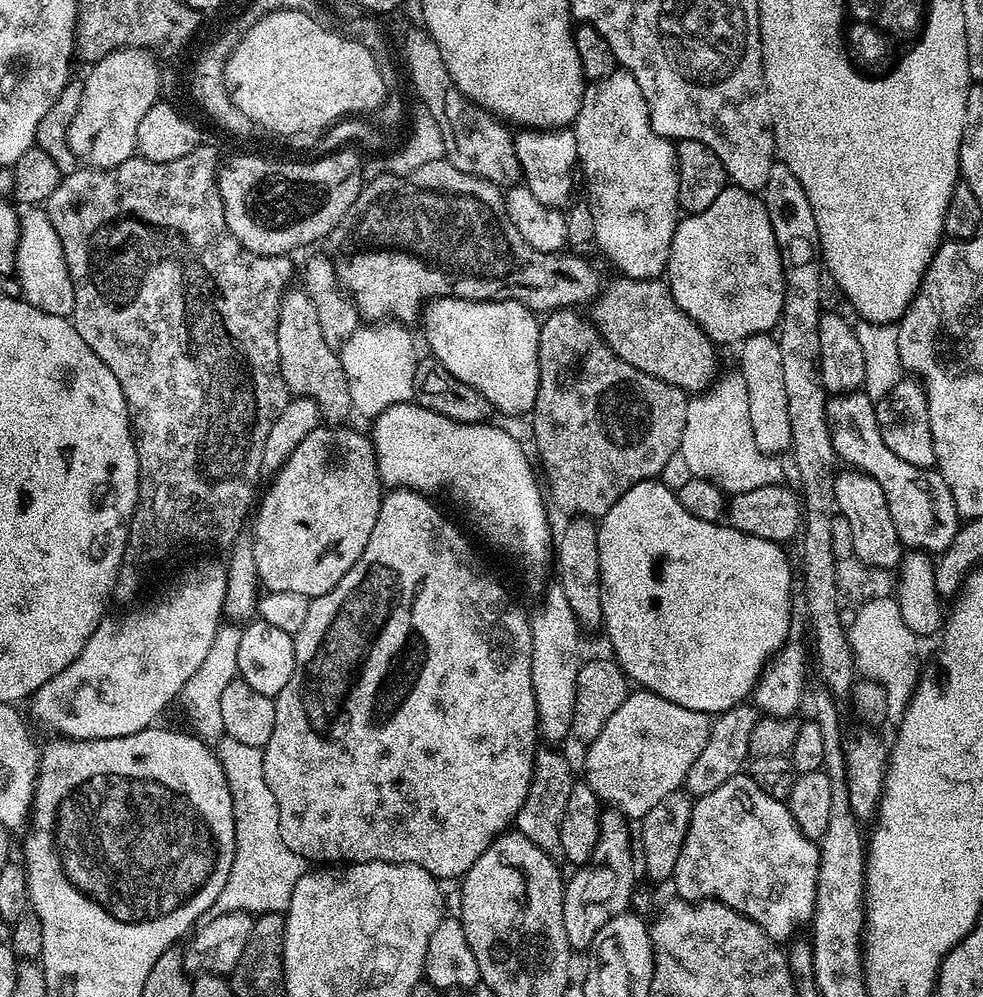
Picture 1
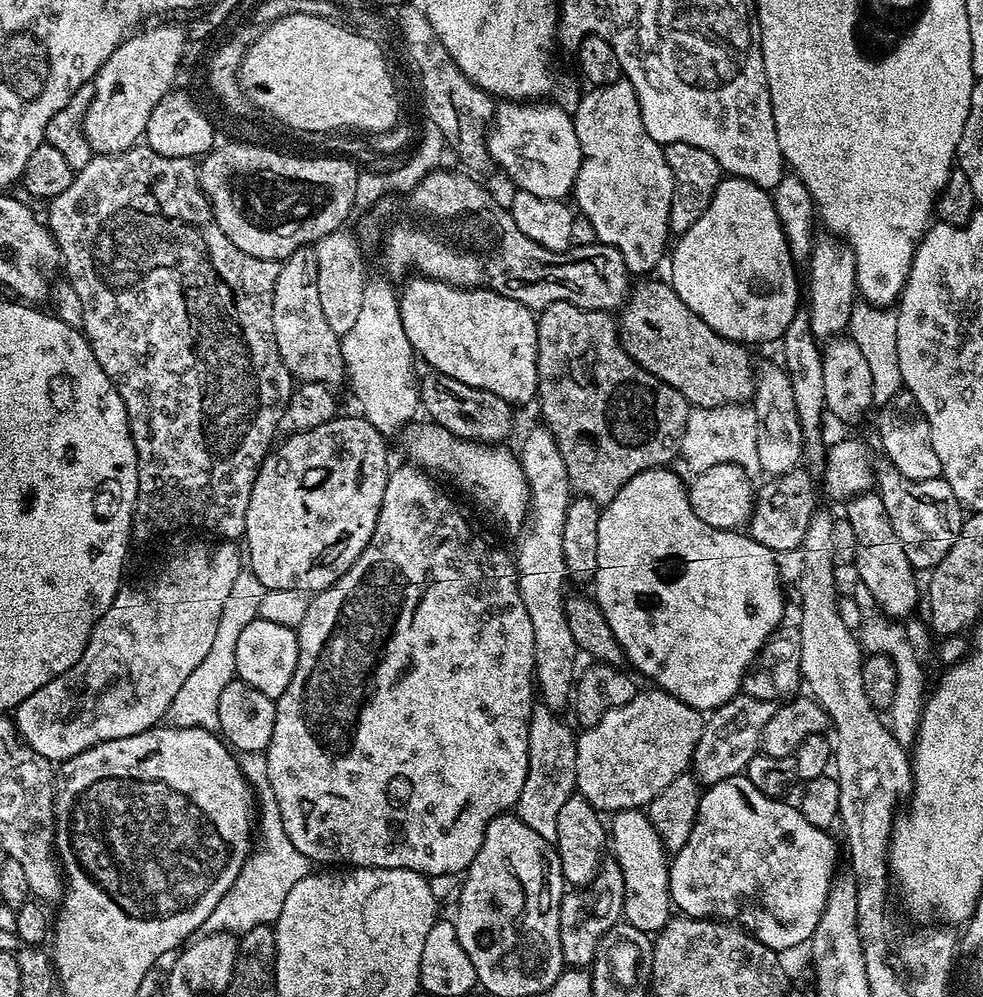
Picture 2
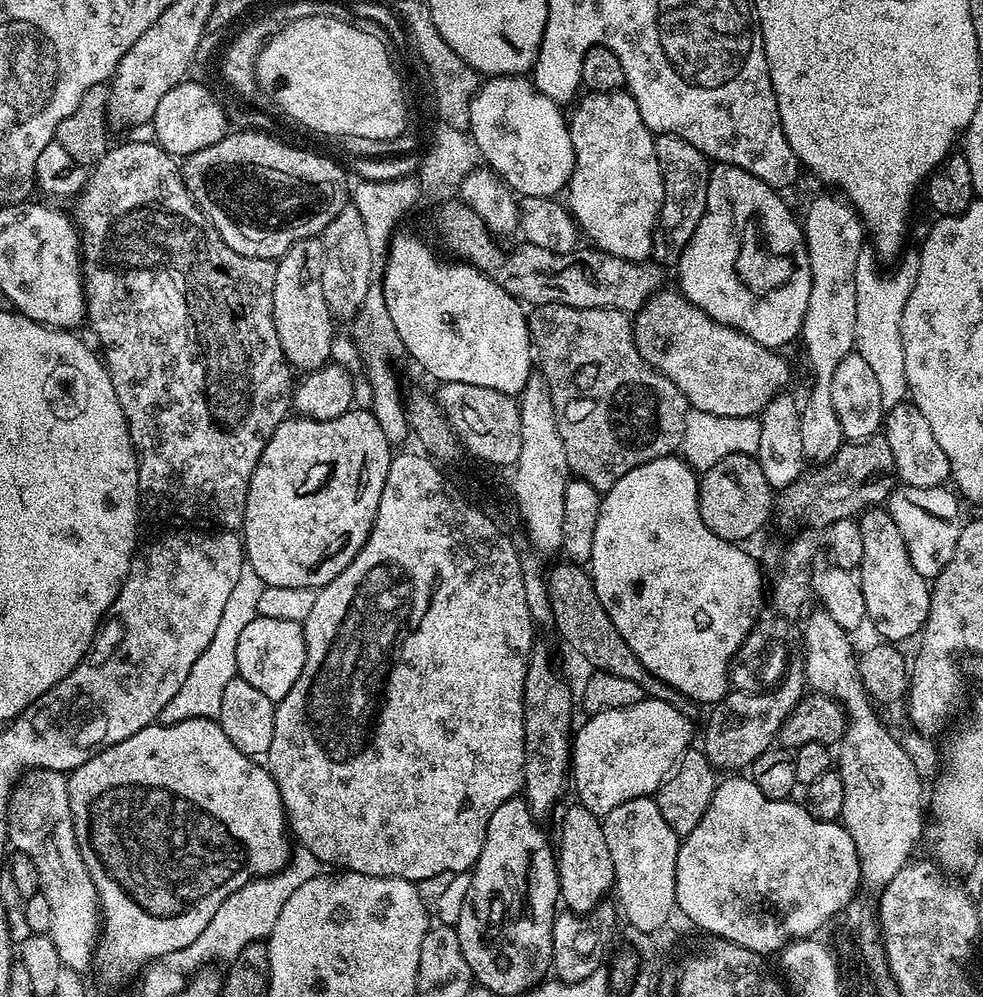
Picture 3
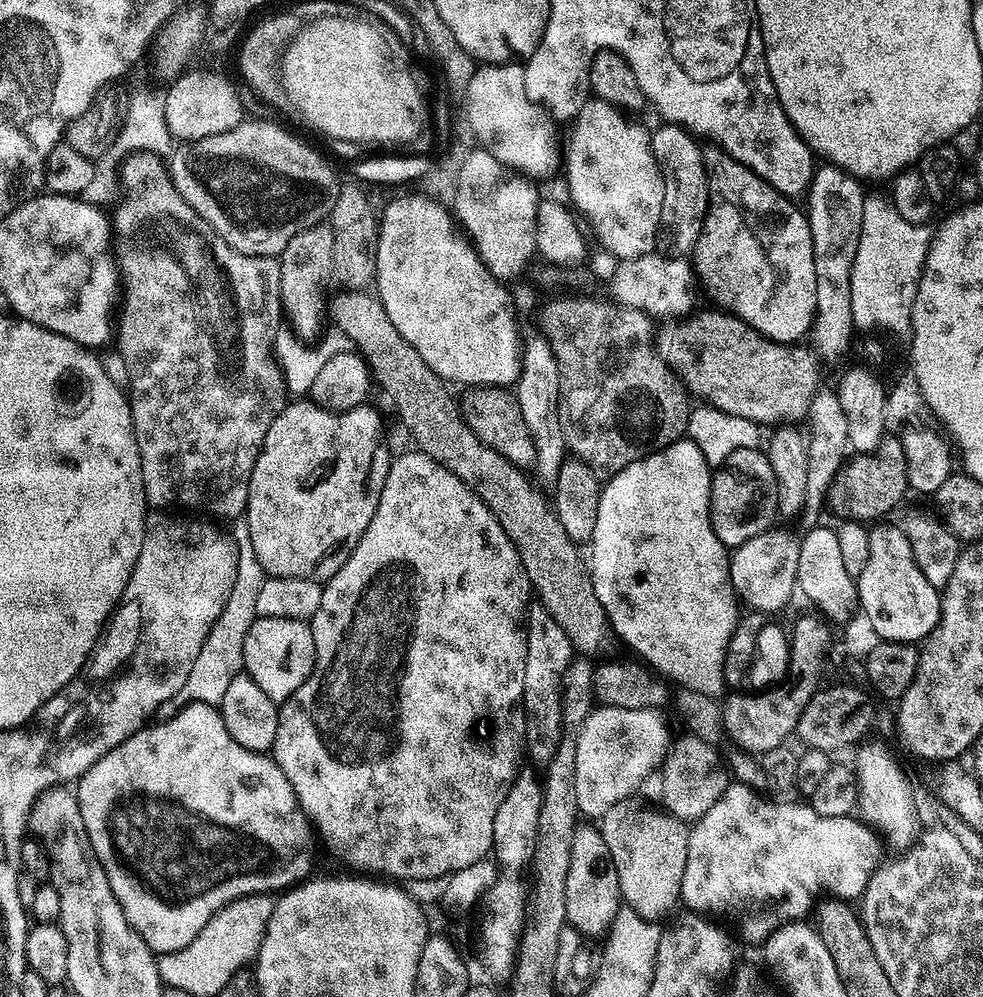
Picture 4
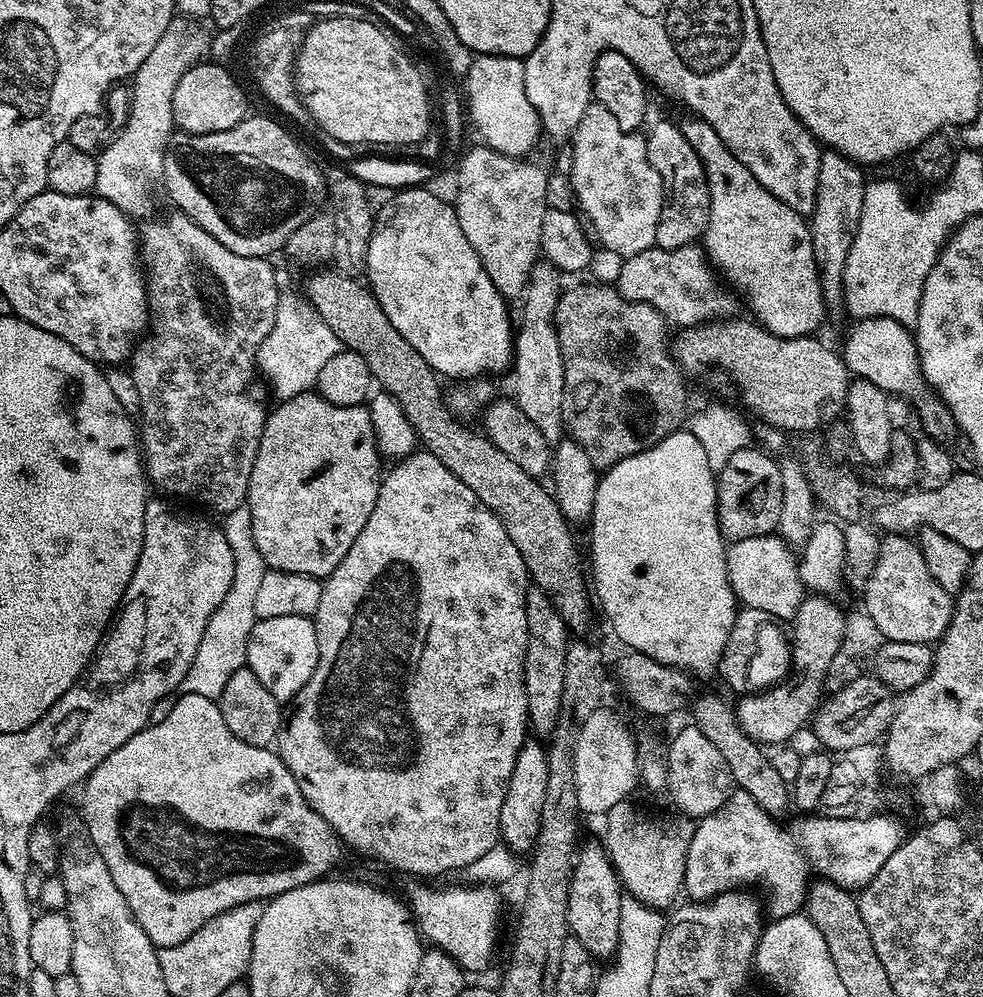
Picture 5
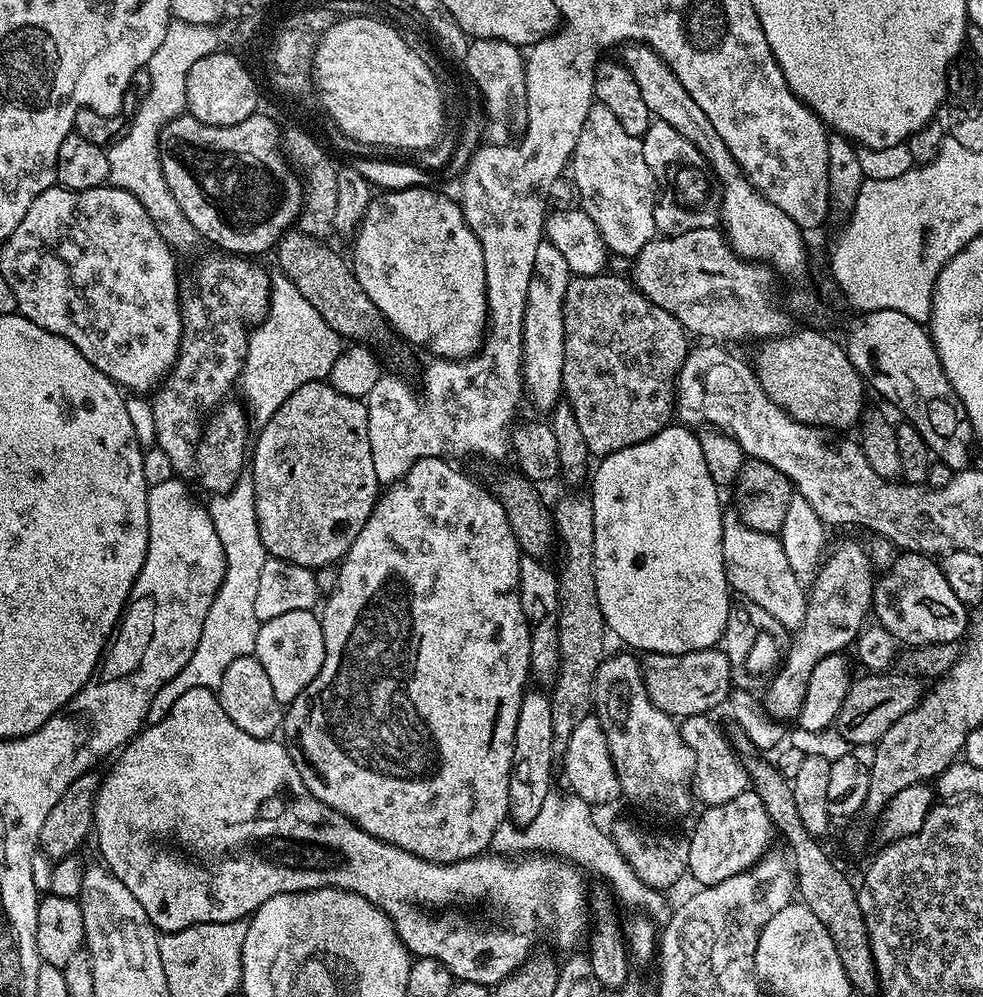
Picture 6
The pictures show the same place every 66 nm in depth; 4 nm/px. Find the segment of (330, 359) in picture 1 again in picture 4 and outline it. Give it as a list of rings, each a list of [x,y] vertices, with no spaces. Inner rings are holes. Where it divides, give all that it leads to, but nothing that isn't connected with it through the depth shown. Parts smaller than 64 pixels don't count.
[[[322,223],[315,224],[310,230],[302,230],[302,234],[294,234],[294,238],[290,238],[290,242],[286,242],[286,250],[281,252],[278,257],[282,316],[291,334],[301,341],[315,341],[312,339],[319,334],[324,320],[326,324],[324,279],[332,276],[333,254],[334,234],[327,223]]]

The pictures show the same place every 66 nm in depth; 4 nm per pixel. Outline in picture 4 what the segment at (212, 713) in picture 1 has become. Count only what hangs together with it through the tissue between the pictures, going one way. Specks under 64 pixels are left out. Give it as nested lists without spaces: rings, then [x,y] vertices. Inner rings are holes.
[[[240,526],[234,532],[236,549],[238,550],[238,575],[234,577],[234,586],[230,590],[230,598],[226,598],[226,606],[222,606],[222,614],[218,614],[218,622],[210,630],[206,642],[202,642],[202,651],[194,661],[190,674],[186,677],[186,683],[174,698],[162,702],[155,714],[157,721],[163,722],[174,718],[186,706],[191,704],[211,704],[218,706],[222,702],[230,682],[244,672],[244,643],[246,642],[246,630],[258,619],[255,612],[258,594],[266,579],[266,573],[254,554],[254,546],[248,537],[247,527]]]

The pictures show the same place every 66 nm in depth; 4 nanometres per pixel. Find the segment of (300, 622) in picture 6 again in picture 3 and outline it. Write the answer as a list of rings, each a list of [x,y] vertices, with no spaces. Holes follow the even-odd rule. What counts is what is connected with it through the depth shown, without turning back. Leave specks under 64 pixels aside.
[[[256,616],[254,622],[249,622],[238,637],[237,673],[273,702],[290,694],[290,686],[294,686],[294,682],[298,682],[298,674],[302,674],[302,666],[306,666],[303,623]]]

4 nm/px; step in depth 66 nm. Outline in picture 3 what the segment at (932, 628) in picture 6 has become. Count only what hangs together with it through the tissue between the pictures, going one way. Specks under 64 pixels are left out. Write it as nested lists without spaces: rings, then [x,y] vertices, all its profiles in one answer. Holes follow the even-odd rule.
[[[887,507],[868,508],[858,516],[862,530],[862,558],[858,581],[866,604],[866,616],[885,641],[901,642],[923,629],[930,610],[929,581],[914,570],[902,533],[894,526]]]

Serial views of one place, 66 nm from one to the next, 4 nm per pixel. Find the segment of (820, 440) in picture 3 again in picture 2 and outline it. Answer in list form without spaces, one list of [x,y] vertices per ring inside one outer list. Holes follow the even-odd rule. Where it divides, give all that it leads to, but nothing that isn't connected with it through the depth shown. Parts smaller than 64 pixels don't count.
[[[832,236],[820,237],[813,243],[808,259],[808,280],[806,276],[806,294],[810,296],[808,313],[811,318],[811,330],[820,340],[828,340],[841,335],[848,327],[852,308],[856,303],[856,263],[847,243]]]

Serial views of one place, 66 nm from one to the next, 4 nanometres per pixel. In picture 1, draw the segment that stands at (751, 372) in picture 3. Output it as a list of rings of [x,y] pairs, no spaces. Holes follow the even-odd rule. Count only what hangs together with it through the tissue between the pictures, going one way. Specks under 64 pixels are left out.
[[[617,275],[615,279],[613,284],[605,283],[601,287],[600,295],[590,305],[591,322],[600,331],[610,350],[614,350],[614,354],[618,354],[622,362],[630,362],[634,370],[642,370],[642,374],[650,374],[689,394],[703,392],[718,375],[717,345],[682,311],[678,302],[674,302],[674,294],[663,279],[635,280],[622,275]]]

